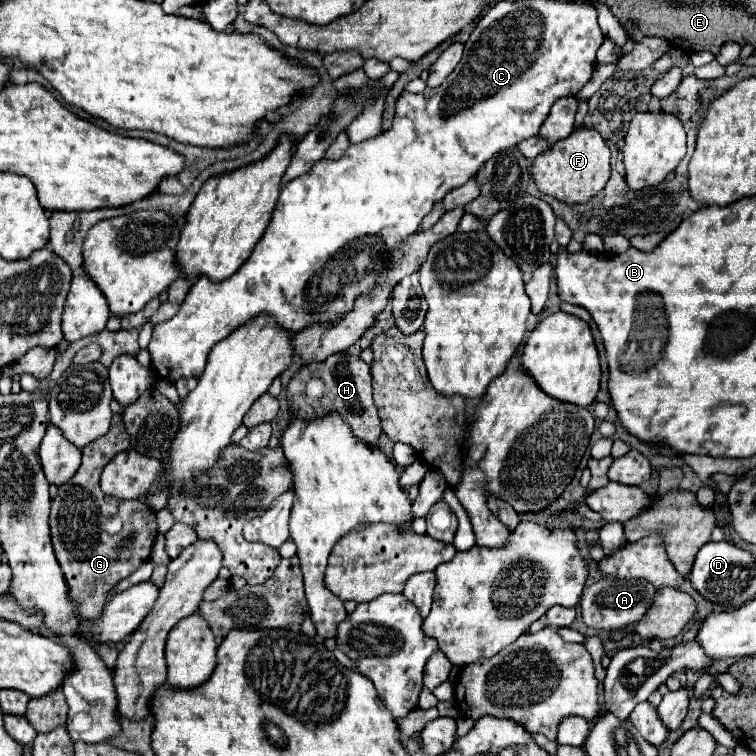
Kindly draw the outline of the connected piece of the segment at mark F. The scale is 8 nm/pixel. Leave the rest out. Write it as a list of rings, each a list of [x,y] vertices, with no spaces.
[[[579,126],[573,132],[555,142],[547,152],[539,154],[533,162],[533,178],[543,194],[565,200],[567,204],[581,204],[599,194],[609,180],[609,146],[595,128]]]

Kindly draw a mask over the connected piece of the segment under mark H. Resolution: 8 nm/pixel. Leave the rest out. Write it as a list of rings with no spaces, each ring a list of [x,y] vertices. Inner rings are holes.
[[[337,352],[323,362],[315,362],[315,364],[301,368],[289,382],[287,402],[289,402],[291,416],[303,418],[303,420],[315,420],[327,412],[339,412],[341,418],[345,420],[345,424],[351,428],[351,432],[367,446],[377,446],[379,438],[383,434],[381,420],[377,416],[377,408],[371,400],[371,368],[359,356],[351,356],[347,352]],[[349,358],[351,358],[351,364],[349,364]],[[311,378],[317,378],[325,384],[325,390],[317,402],[309,402],[305,398],[305,384]]]

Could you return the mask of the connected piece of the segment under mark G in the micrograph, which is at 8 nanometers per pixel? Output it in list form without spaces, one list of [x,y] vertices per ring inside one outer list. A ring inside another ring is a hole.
[[[119,418],[119,424],[113,422],[113,426],[109,428],[109,432],[105,436],[101,436],[99,440],[87,444],[87,448],[83,448],[83,462],[79,466],[79,470],[75,472],[75,476],[61,484],[59,486],[59,492],[57,496],[53,498],[51,502],[51,518],[49,518],[49,526],[51,526],[51,540],[53,540],[53,550],[55,550],[55,556],[57,556],[57,562],[61,564],[63,568],[63,574],[67,578],[67,584],[71,588],[71,594],[75,594],[75,602],[79,604],[79,612],[83,618],[87,618],[89,622],[95,622],[101,612],[103,612],[103,600],[107,596],[107,592],[123,578],[127,578],[129,574],[133,574],[141,562],[145,562],[151,554],[151,546],[155,542],[155,536],[157,536],[157,522],[155,522],[155,514],[153,512],[147,512],[145,504],[143,502],[125,502],[125,500],[117,500],[117,498],[111,498],[107,494],[101,492],[99,488],[99,476],[105,468],[105,464],[121,450],[127,450],[129,448],[129,434]],[[119,516],[123,520],[123,530],[117,532],[117,534],[111,534],[107,532],[107,522],[111,518]],[[127,534],[133,534],[133,544],[127,548],[127,550],[115,550],[119,546],[119,542],[127,536]]]

